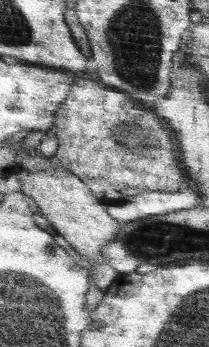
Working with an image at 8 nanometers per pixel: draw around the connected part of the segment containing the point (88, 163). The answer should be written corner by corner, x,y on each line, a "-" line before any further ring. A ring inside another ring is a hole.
80,77
71,97
57,110
55,126
60,148
51,161
76,173
101,199
118,202
126,188
178,192
186,184
187,171
178,152
174,131
156,114
136,108
126,91
108,90
96,80

